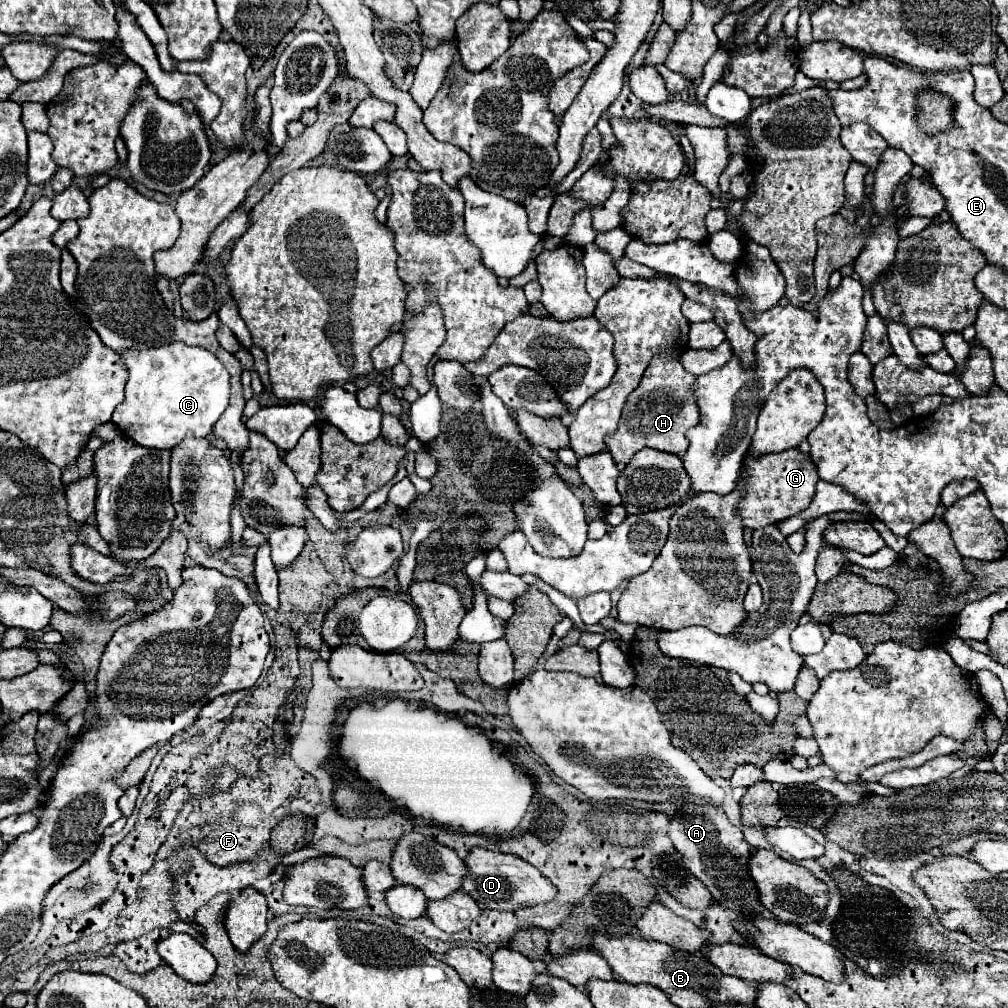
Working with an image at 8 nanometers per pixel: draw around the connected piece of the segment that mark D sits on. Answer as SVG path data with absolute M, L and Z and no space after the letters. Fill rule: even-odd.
M472 848L464 858L468 874L464 876L462 890L470 894L482 908L492 910L516 910L520 906L534 906L540 902L548 902L556 896L556 888L548 878L544 878L534 866L524 862L518 856L492 852L486 848Z

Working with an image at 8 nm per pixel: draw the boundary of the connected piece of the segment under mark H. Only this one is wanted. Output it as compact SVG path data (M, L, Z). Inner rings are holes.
M652 358L650 366L646 368L640 386L628 396L620 426L614 436L606 440L608 452L612 454L614 462L630 462L630 458L642 450L642 448L654 448L660 452L674 452L684 454L688 448L686 430L700 422L700 410L696 396L692 392L692 386L696 382L696 376L686 372L680 358Z

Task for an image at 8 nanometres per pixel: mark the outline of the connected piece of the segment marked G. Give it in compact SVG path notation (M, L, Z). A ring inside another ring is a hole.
M788 448L778 454L764 454L748 460L742 468L746 474L744 496L738 504L738 516L746 528L764 528L768 524L778 524L806 510L816 494L816 482L820 482L818 470L800 448Z

